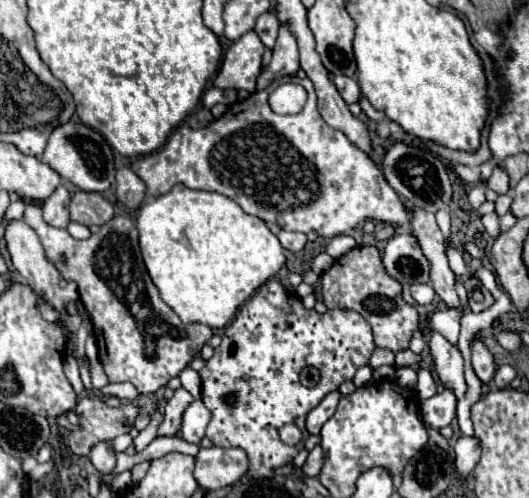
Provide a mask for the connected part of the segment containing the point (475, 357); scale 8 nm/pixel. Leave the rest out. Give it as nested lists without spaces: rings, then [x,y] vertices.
[[[472,340],[472,368],[482,384],[490,384],[496,372],[496,364],[488,348],[480,340]]]

